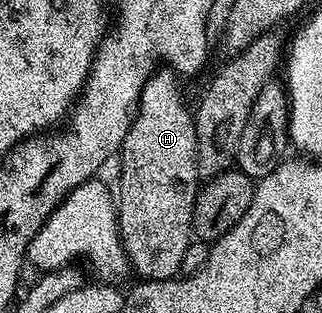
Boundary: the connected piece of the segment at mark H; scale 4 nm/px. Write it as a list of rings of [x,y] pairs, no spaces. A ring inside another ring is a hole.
[[[160,67],[153,73],[152,77],[142,87],[140,105],[136,109],[136,115],[132,119],[132,126],[126,135],[124,144],[118,154],[120,160],[120,193],[118,189],[118,232],[122,242],[122,251],[128,255],[128,261],[136,268],[137,278],[145,281],[170,281],[180,273],[182,267],[182,255],[186,255],[186,247],[194,240],[194,230],[192,227],[192,216],[194,215],[194,203],[198,192],[198,178],[196,176],[196,118],[193,110],[188,109],[184,102],[184,93],[180,90],[180,81],[177,74],[171,68]]]

